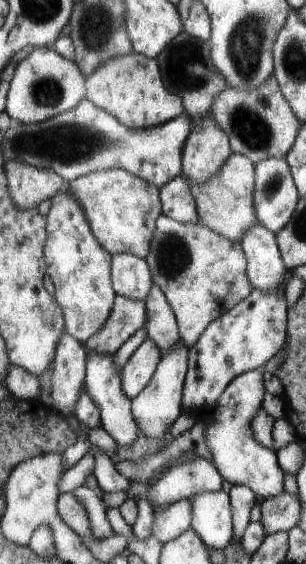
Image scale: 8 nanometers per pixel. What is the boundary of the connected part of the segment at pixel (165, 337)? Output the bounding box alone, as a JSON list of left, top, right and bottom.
[144,284,181,356]

